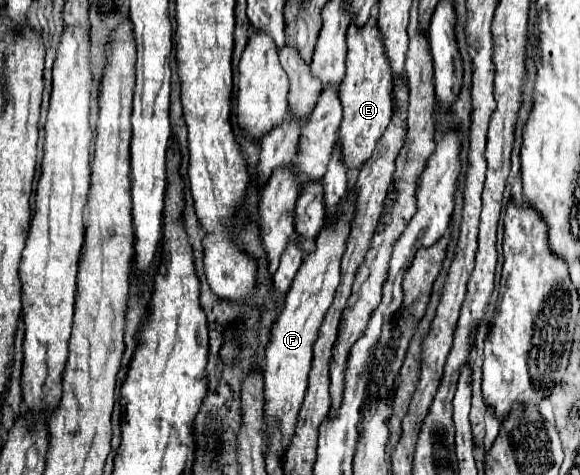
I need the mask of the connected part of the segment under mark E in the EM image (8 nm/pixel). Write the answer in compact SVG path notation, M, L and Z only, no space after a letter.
M371 17L365 27L349 27L347 31L347 75L339 87L343 121L339 127L341 159L347 169L359 169L375 151L377 141L391 121L391 69L385 57L377 19Z

